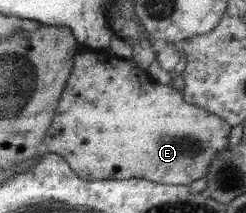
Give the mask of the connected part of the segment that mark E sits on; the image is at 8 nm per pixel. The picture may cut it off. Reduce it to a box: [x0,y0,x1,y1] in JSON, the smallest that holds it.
[46,50,230,186]

